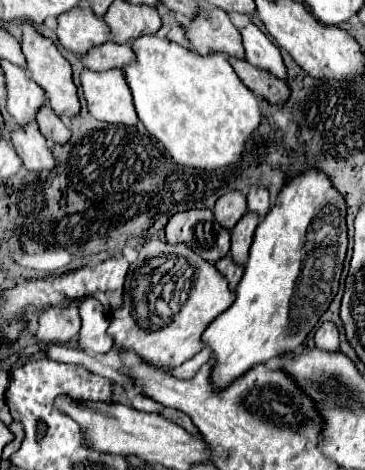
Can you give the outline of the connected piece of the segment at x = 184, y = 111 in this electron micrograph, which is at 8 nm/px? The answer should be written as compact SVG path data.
M142 35L134 39L130 47L136 53L136 59L128 63L122 71L132 91L138 119L160 143L164 143L172 159L180 165L192 165L196 169L220 169L238 163L244 151L244 143L260 125L260 101L238 79L226 57L216 51L210 51L210 55L200 55L192 49L186 49L170 39L160 39L156 35Z

